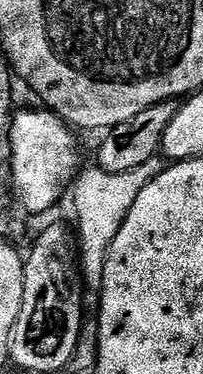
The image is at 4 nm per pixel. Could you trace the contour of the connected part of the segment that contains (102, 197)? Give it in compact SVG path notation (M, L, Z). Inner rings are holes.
M156 159L149 163L141 163L141 167L133 167L133 171L107 173L103 169L92 167L92 169L84 168L76 176L70 186L69 197L71 193L71 205L75 208L73 225L77 230L77 265L88 290L102 289L107 252L113 239L117 239L117 231L121 231L121 223L125 223L125 215L129 215L129 207L133 207L137 195L145 191L148 183L163 168L164 162Z

